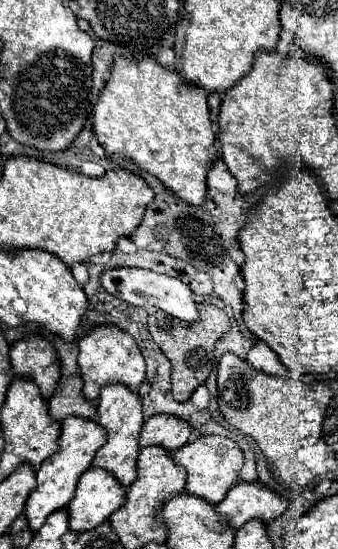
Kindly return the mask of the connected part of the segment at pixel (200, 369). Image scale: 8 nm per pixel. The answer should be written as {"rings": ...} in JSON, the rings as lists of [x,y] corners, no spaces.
{"rings":[[[199,302],[199,314],[203,314],[203,316],[195,322],[195,326],[189,326],[177,318],[169,318],[169,314],[165,314],[161,310],[153,310],[149,314],[149,334],[159,344],[161,352],[173,364],[171,390],[173,390],[173,396],[177,402],[189,400],[193,390],[207,380],[209,372],[215,366],[215,356],[213,356],[215,342],[231,328],[231,322],[229,322],[225,310],[221,310],[209,302]]]}

